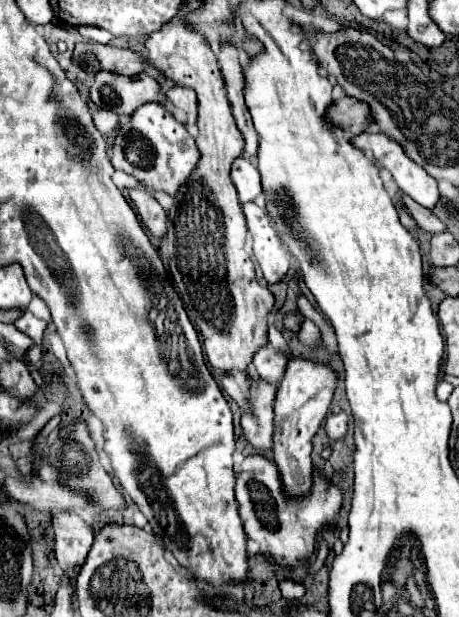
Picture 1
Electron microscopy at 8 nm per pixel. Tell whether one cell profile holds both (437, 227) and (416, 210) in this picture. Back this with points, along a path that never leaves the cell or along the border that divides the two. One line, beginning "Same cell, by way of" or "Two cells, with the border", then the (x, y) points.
Same cell, by way of (426, 222)

